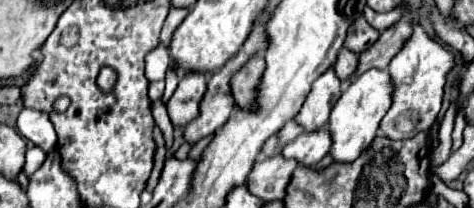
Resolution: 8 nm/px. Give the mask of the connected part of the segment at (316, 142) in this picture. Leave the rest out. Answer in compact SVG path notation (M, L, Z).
M328 129L306 131L296 137L290 145L284 147L282 155L286 159L296 159L300 165L316 165L332 147L332 137L328 137Z

